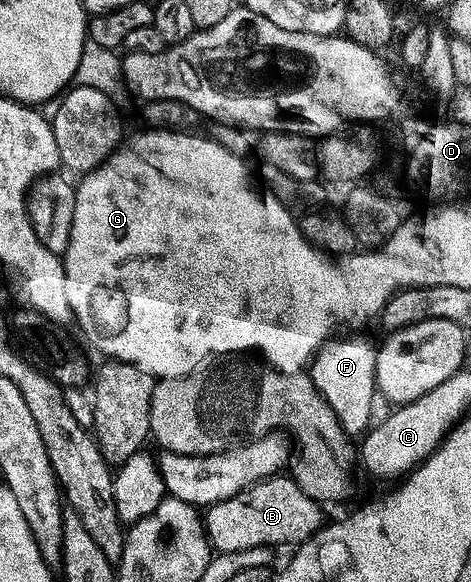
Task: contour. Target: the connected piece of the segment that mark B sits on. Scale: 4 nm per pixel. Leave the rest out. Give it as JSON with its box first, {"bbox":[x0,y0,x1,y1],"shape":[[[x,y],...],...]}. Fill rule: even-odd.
{"bbox":[204,476,323,554],"shape":[[[275,476],[265,482],[257,482],[230,500],[209,507],[204,514],[206,536],[218,554],[248,552],[261,546],[298,548],[323,529],[322,510],[319,503],[298,487],[293,477]]]}

